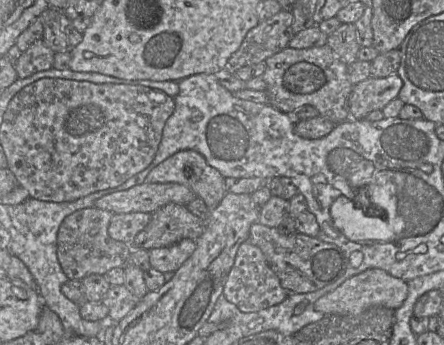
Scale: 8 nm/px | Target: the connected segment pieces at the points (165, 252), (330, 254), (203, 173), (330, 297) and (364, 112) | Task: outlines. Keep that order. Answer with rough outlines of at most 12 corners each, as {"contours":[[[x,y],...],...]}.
{"contours":[[[182,239],[149,250],[150,265],[175,272],[192,255],[196,241]],[[254,223],[257,246],[288,294],[317,291],[345,272],[341,249]],[[193,150],[179,151],[145,182],[182,184],[209,211],[227,193],[224,176]],[[365,270],[319,298],[325,315],[398,309],[407,282]],[[369,77],[353,86],[351,119],[365,119],[397,98],[402,79]]]}

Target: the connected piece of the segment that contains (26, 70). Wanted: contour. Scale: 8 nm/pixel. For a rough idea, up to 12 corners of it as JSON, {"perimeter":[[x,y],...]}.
{"perimeter":[[42,39],[14,51],[18,78],[53,68],[55,52]]}

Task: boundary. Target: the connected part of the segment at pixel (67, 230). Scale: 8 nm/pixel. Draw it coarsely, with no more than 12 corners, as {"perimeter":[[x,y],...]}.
{"perimeter":[[95,206],[64,218],[57,257],[70,280],[128,263]]}

